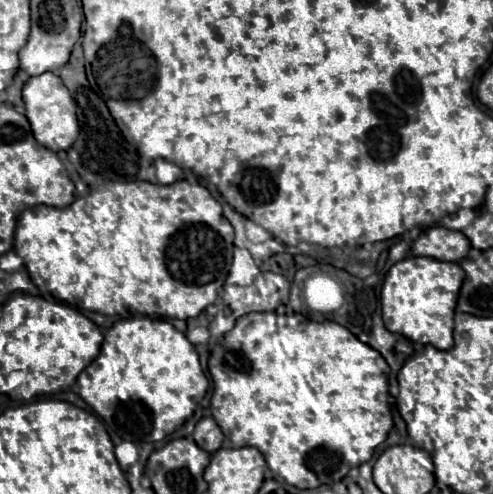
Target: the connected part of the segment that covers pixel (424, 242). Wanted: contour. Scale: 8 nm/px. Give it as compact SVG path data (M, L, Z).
M430 227L422 231L412 247L414 255L422 257L434 257L440 261L452 261L458 263L464 257L468 257L472 245L468 243L468 237L462 231L452 231L446 227Z

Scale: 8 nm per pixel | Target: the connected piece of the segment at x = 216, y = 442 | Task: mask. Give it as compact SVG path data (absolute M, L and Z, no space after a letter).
M204 417L198 421L196 429L194 429L194 441L200 449L212 453L216 449L222 447L224 443L224 433L220 431L218 423L212 417Z

